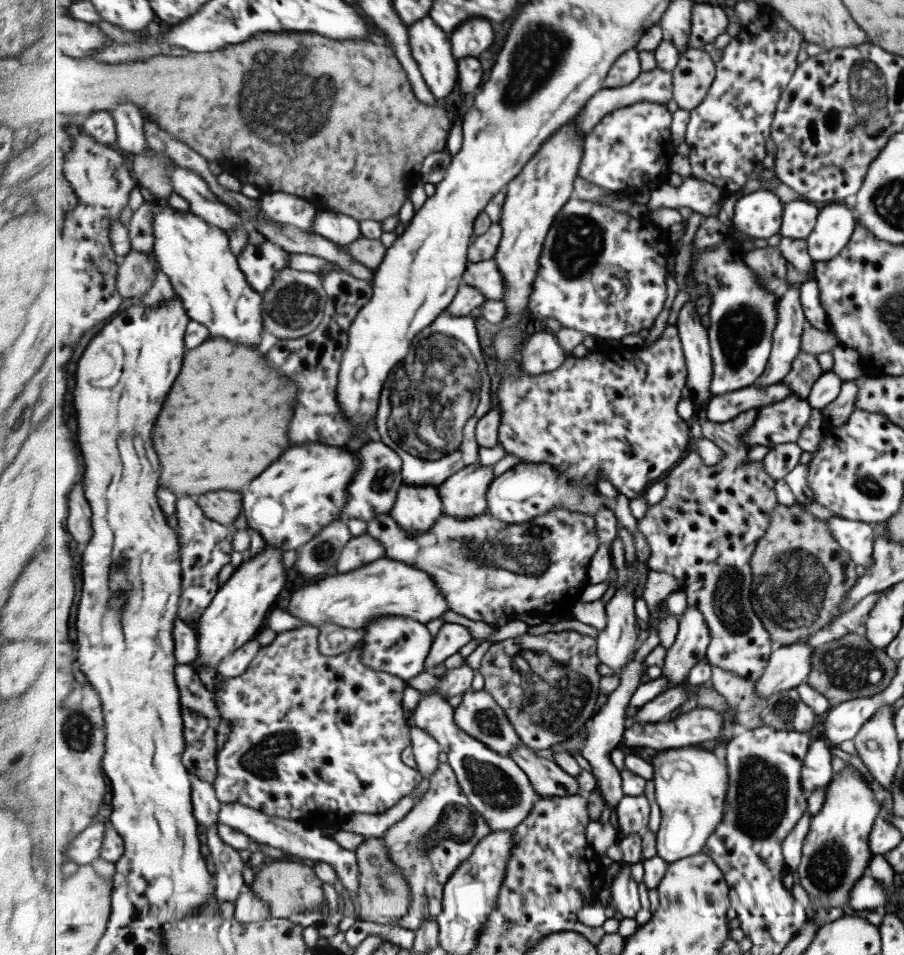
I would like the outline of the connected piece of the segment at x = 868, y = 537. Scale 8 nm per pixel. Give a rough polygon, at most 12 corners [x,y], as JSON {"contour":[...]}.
{"contour":[[825,521],[860,569],[872,560],[873,525]]}

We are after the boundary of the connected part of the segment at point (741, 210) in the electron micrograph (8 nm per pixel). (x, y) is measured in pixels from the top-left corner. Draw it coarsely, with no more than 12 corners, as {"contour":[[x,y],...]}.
{"contour":[[774,190],[737,200],[730,222],[749,238],[780,234],[784,204]]}

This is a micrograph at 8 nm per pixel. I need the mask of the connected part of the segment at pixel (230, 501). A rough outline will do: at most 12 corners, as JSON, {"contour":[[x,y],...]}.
{"contour":[[216,490],[196,496],[205,514],[232,526],[244,510],[244,494]]}

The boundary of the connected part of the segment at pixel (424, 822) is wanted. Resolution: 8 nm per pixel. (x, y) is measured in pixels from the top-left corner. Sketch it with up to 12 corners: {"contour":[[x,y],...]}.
{"contour":[[440,763],[382,836],[411,887],[399,927],[444,912],[444,886],[492,833]]}

